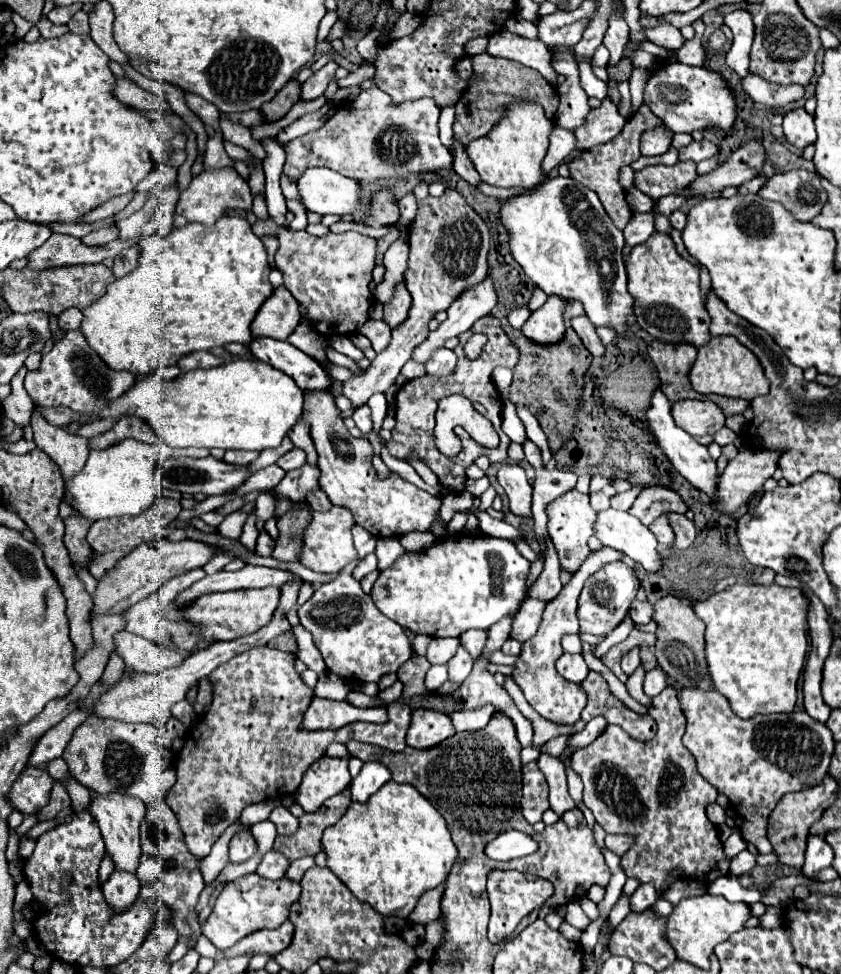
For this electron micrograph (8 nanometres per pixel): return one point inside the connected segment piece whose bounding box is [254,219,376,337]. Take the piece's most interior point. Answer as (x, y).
(337, 269)

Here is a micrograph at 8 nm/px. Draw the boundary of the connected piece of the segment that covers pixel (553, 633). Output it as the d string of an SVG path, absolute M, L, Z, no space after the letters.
M600 549L600 551L594 551L584 563L582 567L572 575L572 581L568 585L564 585L564 589L560 591L560 595L550 601L546 605L546 611L544 611L544 619L542 619L542 625L538 629L538 633L534 637L530 637L524 645L522 645L522 651L518 655L518 661L514 663L514 673L512 673L512 679L516 681L516 685L522 689L526 701L548 721L554 721L554 723L562 723L562 725L574 725L578 719L580 719L580 713L586 705L586 693L584 689L578 685L578 683L570 683L570 681L564 681L564 677L558 675L554 663L558 661L558 657L564 653L562 651L562 645L560 645L560 637L564 633L578 633L578 617L576 617L576 609L578 609L578 595L582 591L582 585L584 581L594 573L598 571L602 565L606 563L612 563L612 561L618 561L620 559L620 553L614 551L614 549Z

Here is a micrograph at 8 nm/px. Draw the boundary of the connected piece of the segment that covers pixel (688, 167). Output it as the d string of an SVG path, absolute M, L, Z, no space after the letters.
M678 161L676 165L650 165L634 173L634 185L650 199L660 199L686 189L696 179L696 163Z

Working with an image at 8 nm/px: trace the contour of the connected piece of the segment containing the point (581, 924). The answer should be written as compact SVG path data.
M568 903L568 905L566 905L564 921L566 921L566 923L570 923L572 927L582 929L582 931L584 931L584 929L588 927L588 923L590 923L590 919L586 917L586 913L582 911L582 907L580 907L578 903Z

